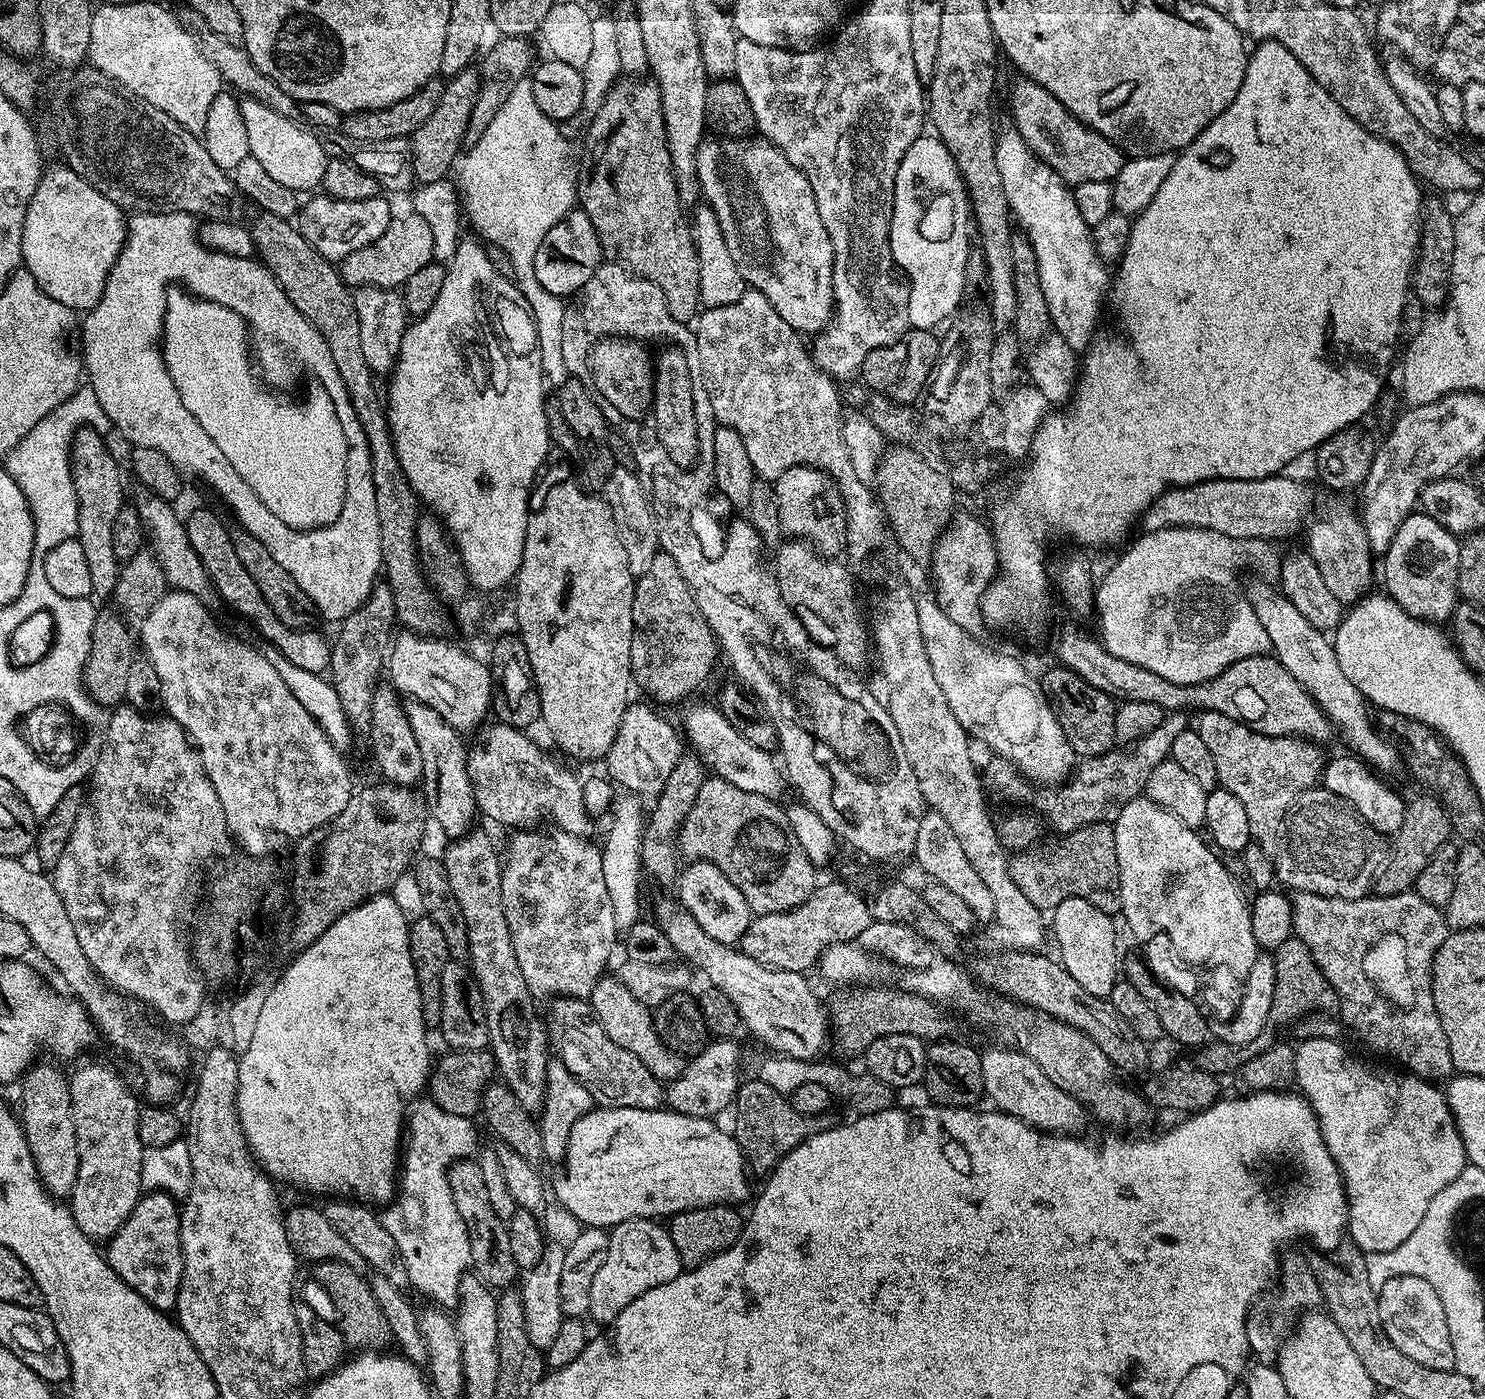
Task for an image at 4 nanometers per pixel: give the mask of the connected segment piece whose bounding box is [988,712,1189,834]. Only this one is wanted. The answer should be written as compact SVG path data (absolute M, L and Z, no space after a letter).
M1182 712L1167 713L1162 722L1149 734L1120 750L1124 752L1113 750L1101 756L1081 759L1067 781L1055 786L1036 789L1014 764L993 754L988 756L988 772L992 775L997 790L1004 792L1005 798L1012 806L1032 806L1028 804L1036 800L1035 811L1047 827L1049 824L1054 831L1060 832L1056 834L1067 834L1091 824L1112 822L1130 801L1143 793L1151 771L1169 759L1174 738L1178 738L1179 734L1187 731L1189 727L1188 718Z

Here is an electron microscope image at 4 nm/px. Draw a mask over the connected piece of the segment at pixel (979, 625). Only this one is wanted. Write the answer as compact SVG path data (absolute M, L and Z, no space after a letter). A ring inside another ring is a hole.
M957 515L955 519L953 519L952 523L945 528L944 533L936 539L936 549L932 553L932 559L930 561L930 567L932 567L932 580L934 583L934 591L936 593L936 600L940 604L941 610L943 610L946 614L947 618L950 618L950 621L954 622L955 625L960 626L962 630L968 631L972 636L980 638L984 635L984 628L986 629L986 616L985 613L982 611L980 612L980 600L982 604L982 597L987 593L988 587L993 583L994 580L997 579L998 576L998 561L996 558L996 539L992 537L992 529L989 527L987 523L984 524L980 520L975 520L972 516L960 516Z

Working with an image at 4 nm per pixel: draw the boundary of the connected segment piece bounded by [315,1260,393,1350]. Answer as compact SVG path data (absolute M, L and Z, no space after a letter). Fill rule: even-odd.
M321 1260L315 1265L316 1280L324 1287L332 1308L336 1311L340 1333L344 1335L344 1343L352 1350L384 1350L393 1339L388 1329L388 1319L382 1314L382 1306L378 1306L378 1298L374 1298L372 1285L364 1280L360 1268L352 1268L340 1260Z

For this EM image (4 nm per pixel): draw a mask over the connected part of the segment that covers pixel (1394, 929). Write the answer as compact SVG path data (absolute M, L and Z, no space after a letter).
M1414 890L1403 892L1402 894L1390 894L1389 896L1378 896L1369 894L1358 898L1357 900L1347 900L1346 898L1334 898L1333 896L1315 896L1309 892L1296 892L1291 897L1292 913L1294 922L1292 931L1310 950L1314 962L1318 962L1318 968L1334 986L1337 997L1340 1001L1338 1004L1338 1016L1341 1021L1352 1032L1357 1032L1370 1047L1376 1052L1388 1052L1392 1060L1397 1060L1411 1075L1419 1076L1420 1079L1429 1082L1447 1081L1453 1075L1452 1059L1450 1058L1450 1046L1446 1042L1446 1030L1442 1030L1442 1018L1438 1018L1438 1010L1434 1010L1434 990L1432 989L1432 963L1442 946L1442 942L1449 934L1448 921L1445 920L1443 911L1437 905L1426 902Z

